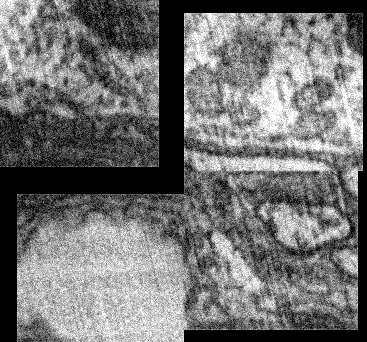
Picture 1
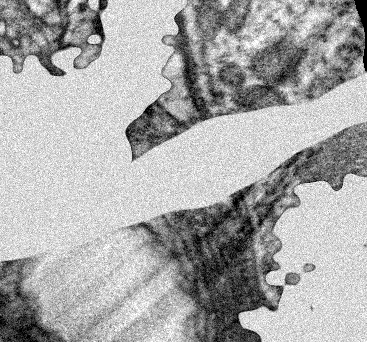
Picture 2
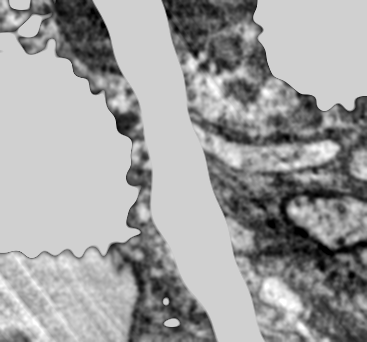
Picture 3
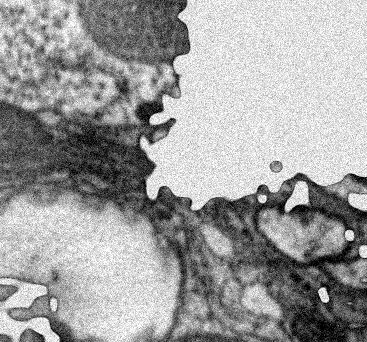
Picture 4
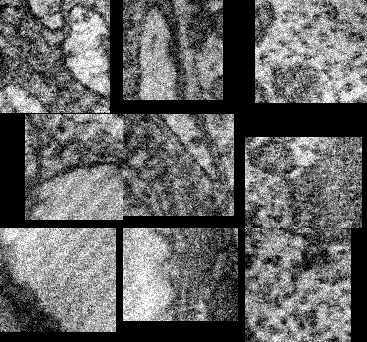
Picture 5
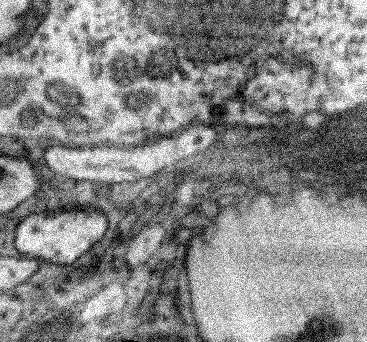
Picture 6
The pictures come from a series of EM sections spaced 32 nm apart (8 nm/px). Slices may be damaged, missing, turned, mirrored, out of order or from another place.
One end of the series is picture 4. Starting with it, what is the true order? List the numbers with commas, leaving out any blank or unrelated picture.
4, 3, 6, 5, 2, 1

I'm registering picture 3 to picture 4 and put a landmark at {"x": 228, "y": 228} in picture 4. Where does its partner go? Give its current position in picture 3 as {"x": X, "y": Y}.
{"x": 248, "y": 220}

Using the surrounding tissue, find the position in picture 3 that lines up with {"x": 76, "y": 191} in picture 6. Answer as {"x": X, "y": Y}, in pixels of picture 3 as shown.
{"x": 318, "y": 179}

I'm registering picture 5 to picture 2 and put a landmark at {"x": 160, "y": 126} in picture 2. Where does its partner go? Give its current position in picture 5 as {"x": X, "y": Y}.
{"x": 160, "y": 140}

